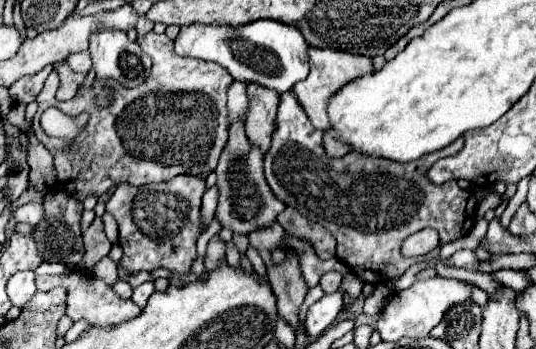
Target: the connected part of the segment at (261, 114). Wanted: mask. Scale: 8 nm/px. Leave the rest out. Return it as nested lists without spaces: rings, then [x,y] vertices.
[[[249,83],[247,95],[249,95],[249,111],[247,111],[245,131],[247,131],[249,141],[255,147],[261,147],[261,151],[265,153],[269,149],[271,133],[275,127],[279,93],[259,87],[255,83]]]

